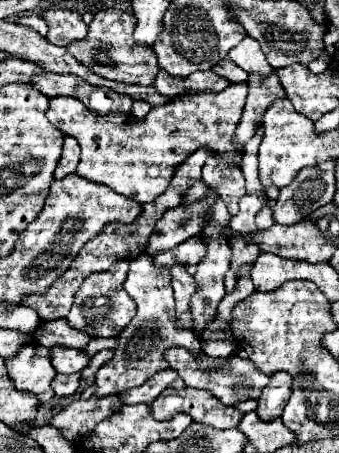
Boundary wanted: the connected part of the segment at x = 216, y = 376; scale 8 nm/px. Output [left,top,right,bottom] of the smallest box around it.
[165,347,269,405]

